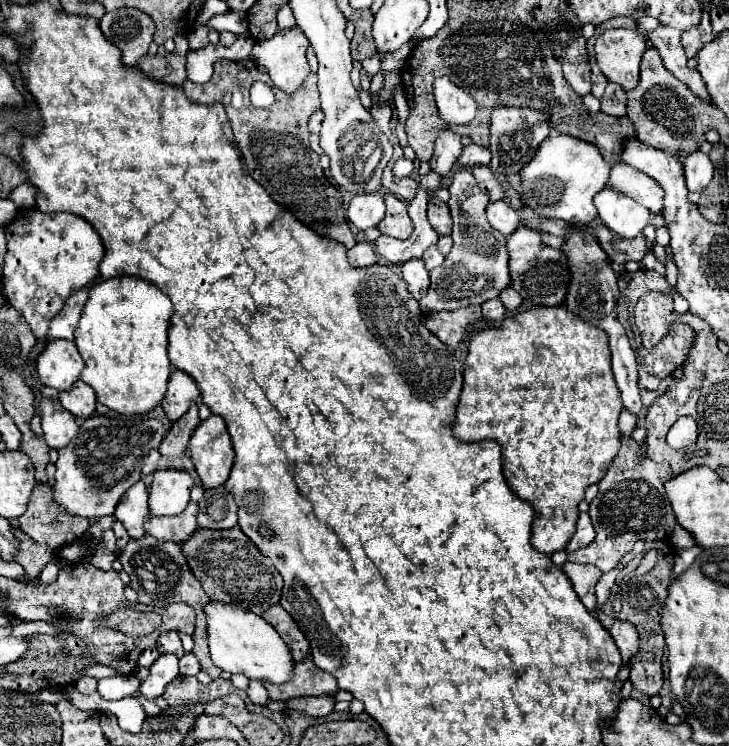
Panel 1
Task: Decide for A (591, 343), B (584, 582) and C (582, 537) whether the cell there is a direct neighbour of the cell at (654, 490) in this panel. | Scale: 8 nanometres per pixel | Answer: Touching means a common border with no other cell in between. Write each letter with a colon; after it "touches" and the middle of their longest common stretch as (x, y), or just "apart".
A: touches (612, 461)
B: touches (587, 563)
C: touches (593, 538)

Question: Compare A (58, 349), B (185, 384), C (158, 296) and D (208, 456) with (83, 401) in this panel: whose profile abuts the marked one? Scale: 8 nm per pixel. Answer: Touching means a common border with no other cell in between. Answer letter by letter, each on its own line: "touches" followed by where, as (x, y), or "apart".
A: touches (70, 387)
B: apart
C: touches (90, 386)
D: apart

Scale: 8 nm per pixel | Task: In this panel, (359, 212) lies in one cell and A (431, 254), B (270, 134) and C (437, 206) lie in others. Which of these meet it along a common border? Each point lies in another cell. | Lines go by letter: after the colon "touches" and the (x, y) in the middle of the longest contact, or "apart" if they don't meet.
A: apart
B: touches (346, 217)
C: apart

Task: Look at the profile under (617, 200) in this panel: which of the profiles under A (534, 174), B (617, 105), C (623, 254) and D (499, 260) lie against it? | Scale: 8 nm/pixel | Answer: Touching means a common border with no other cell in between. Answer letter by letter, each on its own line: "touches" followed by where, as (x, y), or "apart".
A: touches (594, 203)
B: apart
C: touches (618, 234)
D: apart

